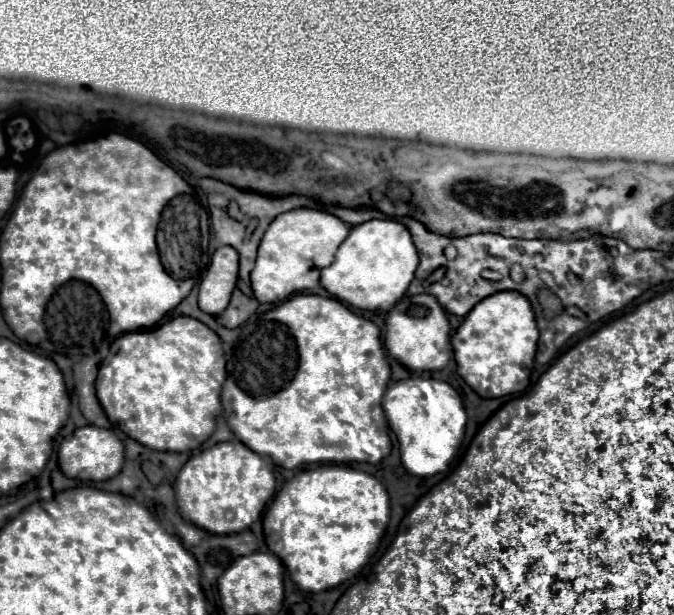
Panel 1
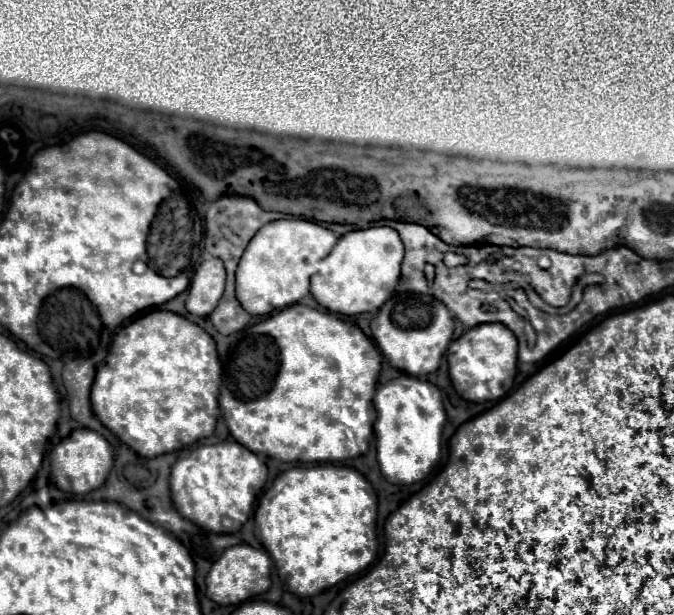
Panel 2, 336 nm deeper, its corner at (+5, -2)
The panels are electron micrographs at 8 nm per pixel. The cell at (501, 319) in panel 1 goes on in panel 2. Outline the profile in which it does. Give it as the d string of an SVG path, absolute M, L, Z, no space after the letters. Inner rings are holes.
M481 324L465 332L461 338L451 342L447 350L449 378L457 394L469 402L489 402L503 398L517 372L517 338L503 324Z

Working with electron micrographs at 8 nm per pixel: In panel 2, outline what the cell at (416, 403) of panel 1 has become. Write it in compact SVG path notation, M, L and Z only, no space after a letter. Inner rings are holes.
M401 374L399 378L393 378L385 386L377 388L373 406L377 410L373 430L381 474L391 484L413 484L427 478L441 456L441 430L445 424L445 410L439 388L415 376Z

